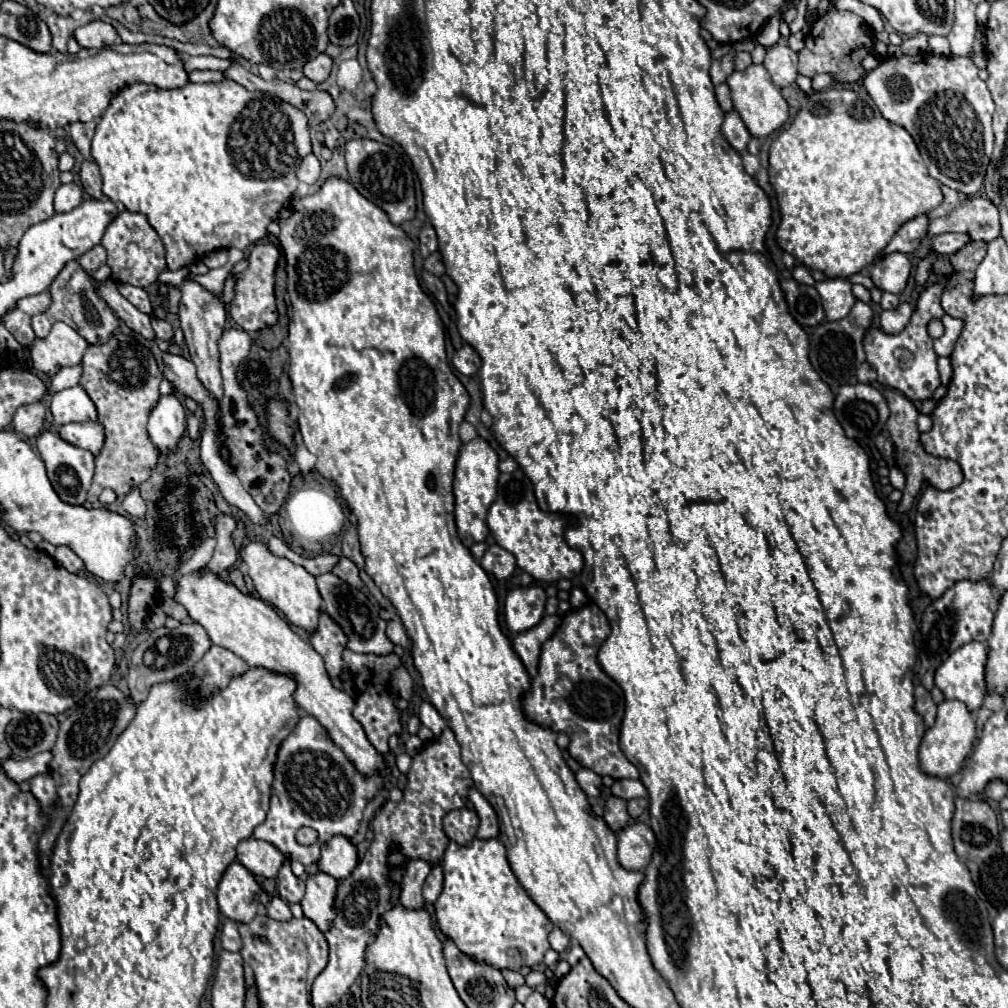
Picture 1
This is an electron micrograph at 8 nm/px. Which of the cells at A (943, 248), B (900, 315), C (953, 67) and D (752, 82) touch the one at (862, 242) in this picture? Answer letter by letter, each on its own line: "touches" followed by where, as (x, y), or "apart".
A: apart
B: apart
C: touches (905, 130)
D: touches (782, 128)

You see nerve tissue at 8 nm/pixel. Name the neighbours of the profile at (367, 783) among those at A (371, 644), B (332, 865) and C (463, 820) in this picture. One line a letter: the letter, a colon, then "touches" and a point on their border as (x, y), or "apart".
A: apart
B: touches (328, 841)
C: apart

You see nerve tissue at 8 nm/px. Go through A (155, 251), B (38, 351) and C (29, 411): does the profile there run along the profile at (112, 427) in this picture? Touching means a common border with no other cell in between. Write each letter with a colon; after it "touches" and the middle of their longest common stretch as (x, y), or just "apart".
A: apart
B: touches (83, 353)
C: apart

